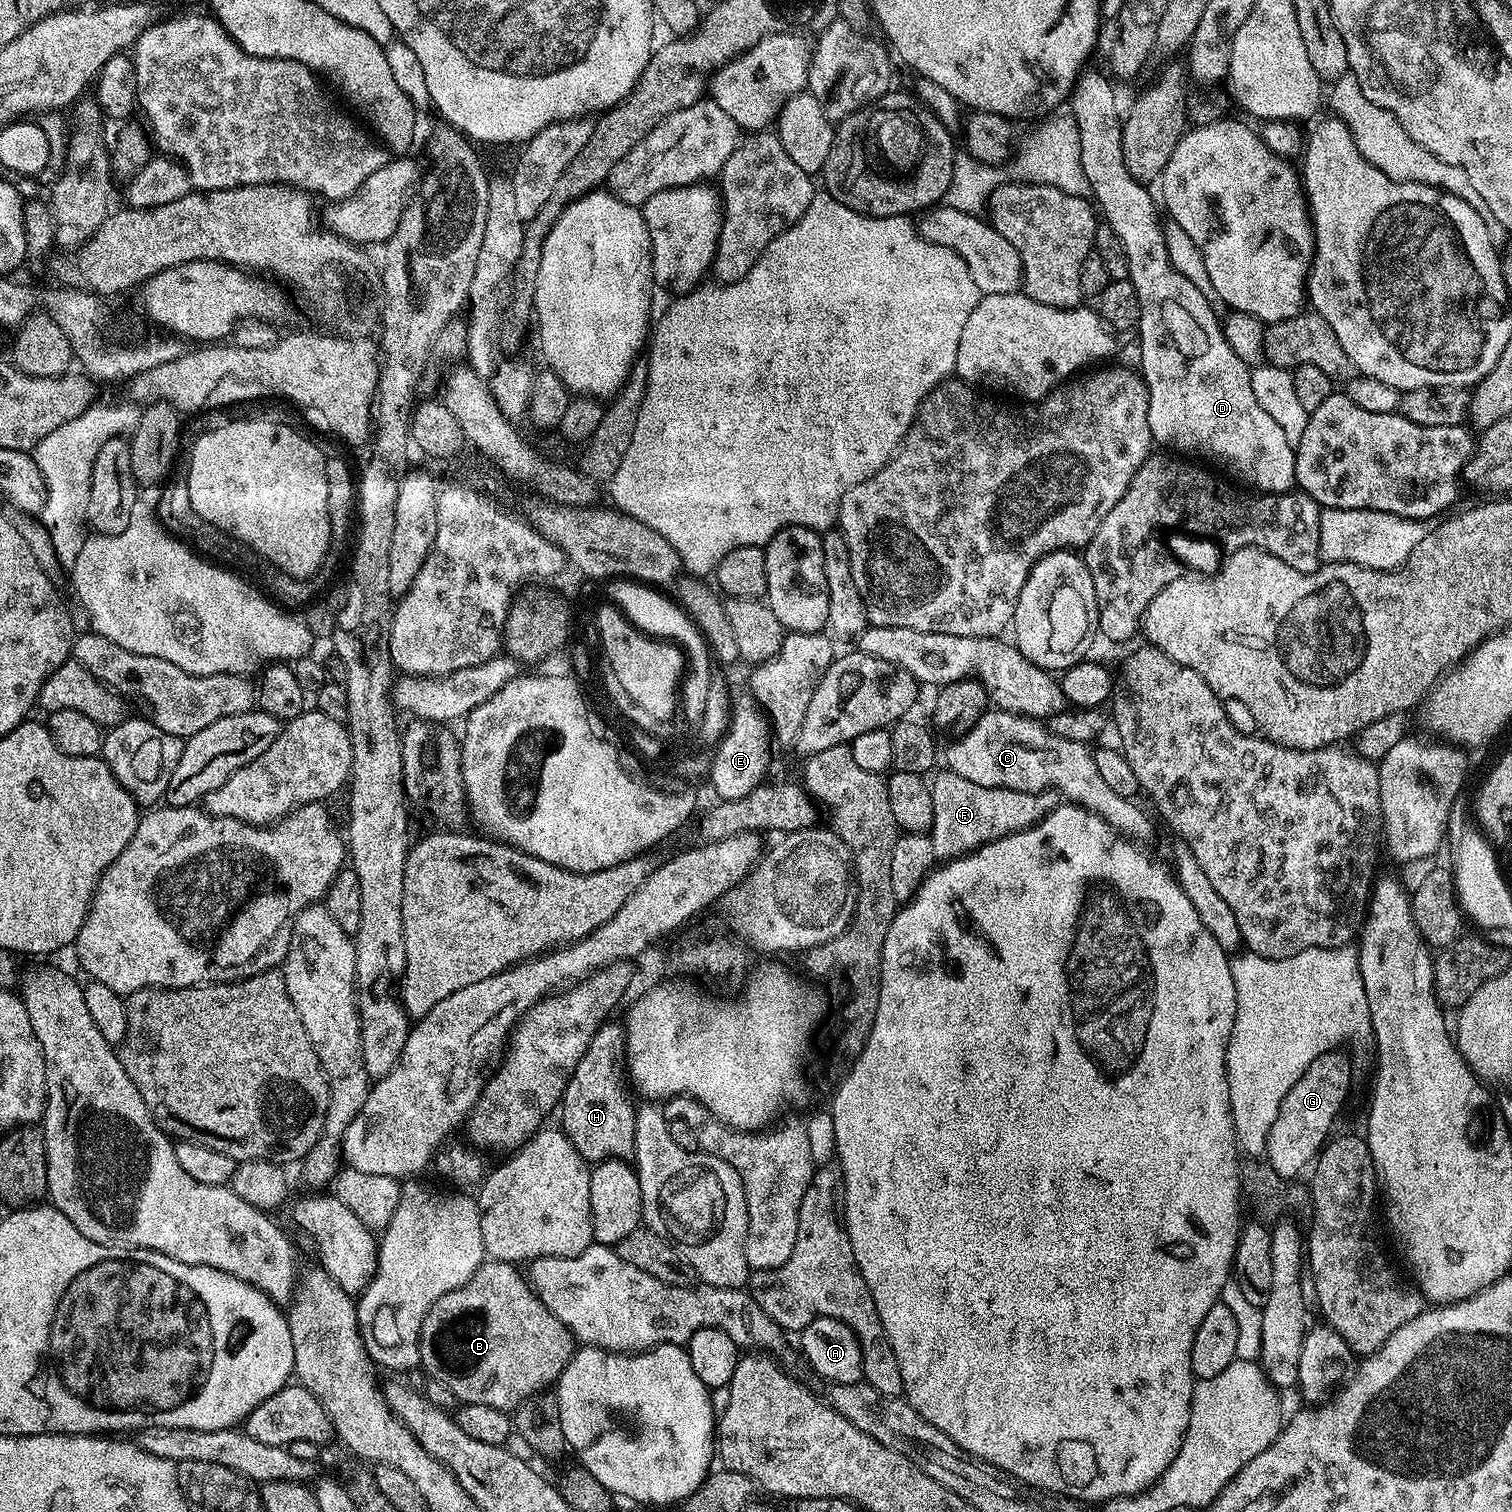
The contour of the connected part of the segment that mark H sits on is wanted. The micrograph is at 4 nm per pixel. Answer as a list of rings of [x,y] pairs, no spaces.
[[[601,1023],[594,1038],[590,1038],[590,1046],[586,1046],[586,1054],[582,1054],[578,1066],[574,1066],[574,1074],[569,1078],[558,1105],[559,1127],[574,1150],[578,1150],[581,1158],[589,1162],[631,1161],[636,1154],[634,1130],[637,1105],[628,1101],[628,1092],[624,1089],[625,1077],[622,1075],[626,1028],[623,1023],[612,1023]]]

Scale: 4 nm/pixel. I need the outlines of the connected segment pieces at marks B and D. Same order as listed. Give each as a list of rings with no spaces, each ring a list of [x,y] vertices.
[[[488,1258],[458,1290],[442,1294],[442,1298],[430,1306],[420,1327],[420,1362],[423,1371],[428,1371],[442,1387],[449,1388],[461,1405],[515,1410],[559,1381],[574,1355],[572,1344],[572,1332],[546,1310],[525,1273],[505,1260]]]
[[[1085,67],[1076,77],[1076,85],[1070,93],[1070,114],[1078,126],[1082,170],[1086,174],[1091,199],[1103,223],[1108,224],[1114,234],[1118,234],[1118,242],[1122,242],[1122,250],[1126,250],[1127,279],[1131,280],[1136,291],[1138,321],[1140,320],[1138,371],[1148,388],[1148,425],[1153,441],[1157,445],[1165,444],[1168,447],[1165,449],[1180,454],[1209,456],[1220,464],[1232,464],[1236,460],[1237,478],[1256,488],[1252,490],[1257,493],[1293,491],[1296,484],[1296,449],[1293,444],[1286,442],[1282,426],[1278,426],[1278,422],[1274,422],[1274,418],[1270,418],[1270,414],[1258,406],[1258,398],[1254,398],[1254,386],[1250,386],[1252,373],[1249,365],[1238,358],[1230,342],[1226,342],[1221,317],[1216,317],[1216,312],[1212,309],[1213,301],[1202,294],[1202,290],[1198,290],[1198,286],[1186,278],[1186,274],[1174,270],[1166,250],[1162,216],[1156,213],[1156,204],[1152,201],[1151,194],[1144,189],[1147,187],[1132,177],[1122,158],[1122,108],[1120,112],[1116,105],[1113,81],[1092,67]]]

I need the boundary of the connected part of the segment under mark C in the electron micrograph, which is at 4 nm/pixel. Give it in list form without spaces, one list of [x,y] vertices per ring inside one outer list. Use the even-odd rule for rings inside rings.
[[[986,710],[948,749],[943,749],[947,771],[966,778],[978,786],[1009,788],[1023,792],[1055,790],[1065,801],[1097,812],[1121,836],[1133,842],[1145,842],[1152,836],[1152,824],[1135,799],[1114,794],[1094,768],[1089,745],[1070,742],[1048,732],[1039,719],[1021,716],[1019,712]]]

